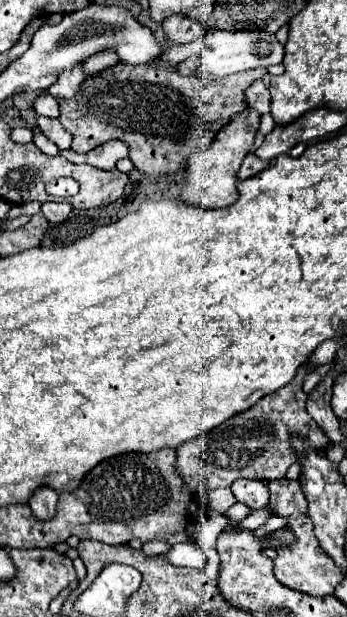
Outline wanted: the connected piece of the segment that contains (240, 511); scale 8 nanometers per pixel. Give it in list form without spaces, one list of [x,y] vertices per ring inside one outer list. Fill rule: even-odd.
[[[235,502],[235,504],[225,512],[225,516],[229,516],[229,518],[241,522],[241,520],[245,520],[245,518],[249,516],[249,510],[247,510],[247,506],[243,506],[241,502]]]

